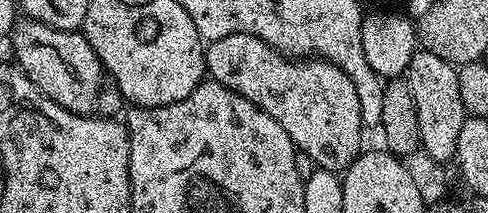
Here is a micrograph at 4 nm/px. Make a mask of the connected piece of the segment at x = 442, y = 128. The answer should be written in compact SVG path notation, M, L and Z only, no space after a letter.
M416 50L409 62L405 79L416 103L417 123L420 126L420 145L436 162L450 161L455 154L457 133L465 115L461 102L461 90L457 87L456 65L437 58L437 54Z

